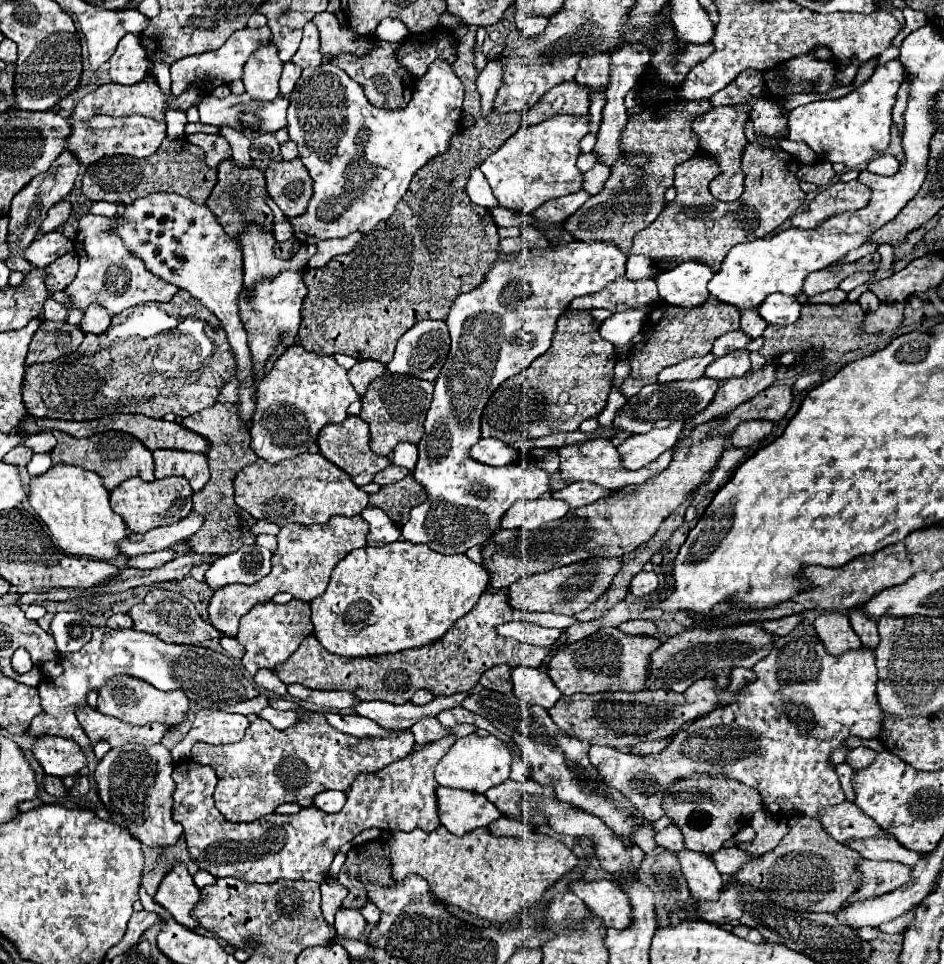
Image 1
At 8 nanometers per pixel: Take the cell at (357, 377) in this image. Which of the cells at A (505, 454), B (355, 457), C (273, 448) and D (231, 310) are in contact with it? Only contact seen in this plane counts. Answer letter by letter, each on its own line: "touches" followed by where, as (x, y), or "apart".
A: apart
B: apart
C: touches (352, 385)
D: apart

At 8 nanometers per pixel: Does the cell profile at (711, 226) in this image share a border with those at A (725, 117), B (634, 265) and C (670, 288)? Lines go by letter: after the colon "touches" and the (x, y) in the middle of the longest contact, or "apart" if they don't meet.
A: touches (719, 172)
B: touches (648, 258)
C: touches (688, 261)

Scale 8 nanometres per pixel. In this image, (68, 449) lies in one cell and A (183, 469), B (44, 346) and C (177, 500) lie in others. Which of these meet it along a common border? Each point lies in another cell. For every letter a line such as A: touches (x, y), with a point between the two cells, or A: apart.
A: touches (154, 464)
B: apart
C: touches (132, 477)

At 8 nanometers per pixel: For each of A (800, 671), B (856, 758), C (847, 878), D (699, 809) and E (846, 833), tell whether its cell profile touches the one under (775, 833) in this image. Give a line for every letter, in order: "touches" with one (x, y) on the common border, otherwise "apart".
A: touches (773, 814)
B: apart
C: touches (779, 842)
D: touches (754, 813)
E: apart

